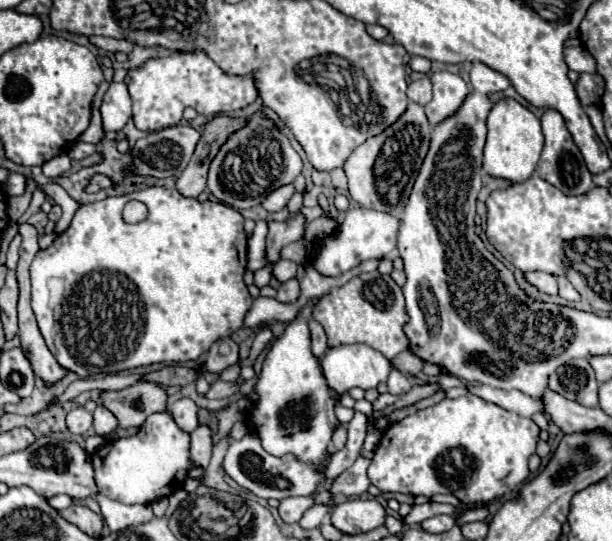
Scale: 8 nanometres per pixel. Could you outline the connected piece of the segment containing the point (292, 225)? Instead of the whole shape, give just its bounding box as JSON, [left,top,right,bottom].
[266,213,304,263]

